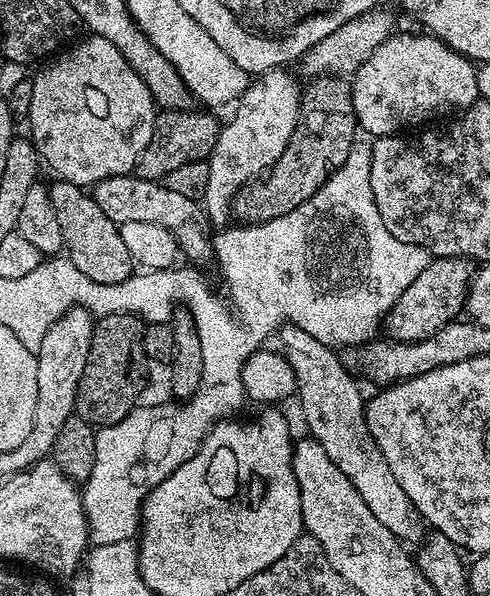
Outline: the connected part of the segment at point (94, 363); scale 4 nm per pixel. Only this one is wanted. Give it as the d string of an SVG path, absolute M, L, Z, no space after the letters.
M115 313L114 315L102 314L102 319L98 318L93 324L93 336L91 337L91 349L87 353L87 363L83 365L83 375L77 382L77 396L75 397L74 412L83 421L87 421L93 428L110 427L127 413L138 406L141 395L141 382L145 379L145 350L143 349L143 333L146 324L138 316Z

